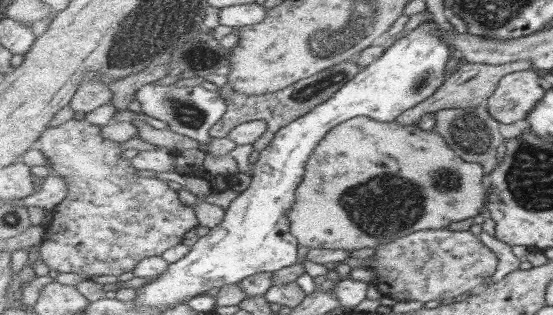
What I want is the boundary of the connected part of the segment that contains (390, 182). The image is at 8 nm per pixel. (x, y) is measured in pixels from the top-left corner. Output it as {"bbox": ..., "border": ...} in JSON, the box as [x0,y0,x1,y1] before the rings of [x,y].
{"bbox":[289,117,492,251],"border":[[[356,117],[351,121],[337,126],[327,134],[318,149],[315,150],[311,159],[307,162],[305,179],[300,183],[297,190],[296,204],[290,209],[289,216],[292,221],[292,233],[300,240],[300,245],[308,249],[329,249],[354,251],[364,248],[378,248],[388,245],[400,238],[414,234],[422,230],[439,230],[450,227],[461,221],[466,221],[480,214],[480,210],[489,203],[492,196],[491,186],[488,182],[489,174],[485,163],[468,161],[454,150],[443,134],[437,130],[422,130],[417,124],[405,125],[398,121],[382,122],[372,117]]]}

